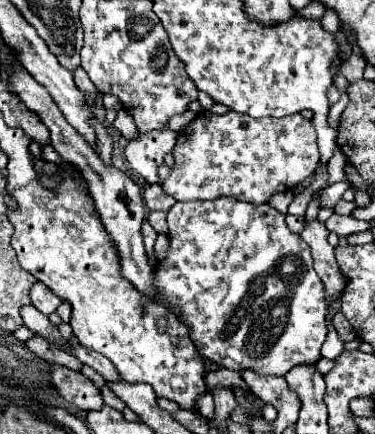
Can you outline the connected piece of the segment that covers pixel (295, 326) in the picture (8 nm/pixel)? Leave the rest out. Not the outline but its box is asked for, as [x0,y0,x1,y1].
[154,198,328,376]

